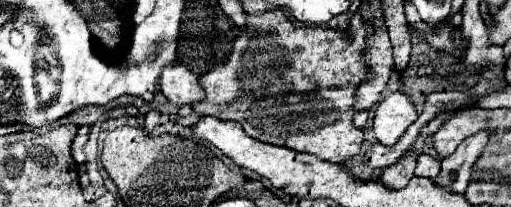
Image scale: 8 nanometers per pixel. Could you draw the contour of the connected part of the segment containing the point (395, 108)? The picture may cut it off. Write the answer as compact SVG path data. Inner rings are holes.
M390 93L376 107L374 115L374 135L382 145L394 145L398 137L408 129L410 123L418 119L416 107L404 93Z

